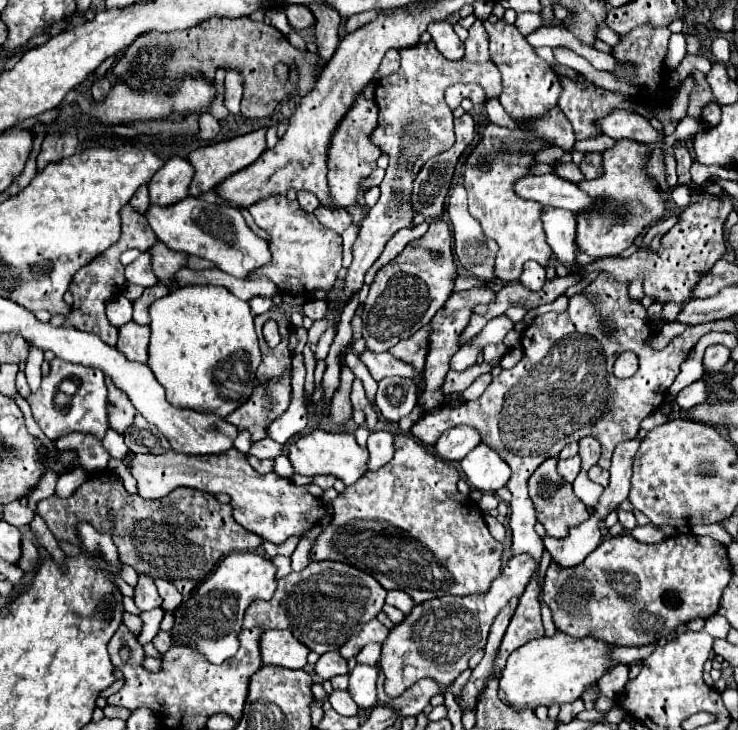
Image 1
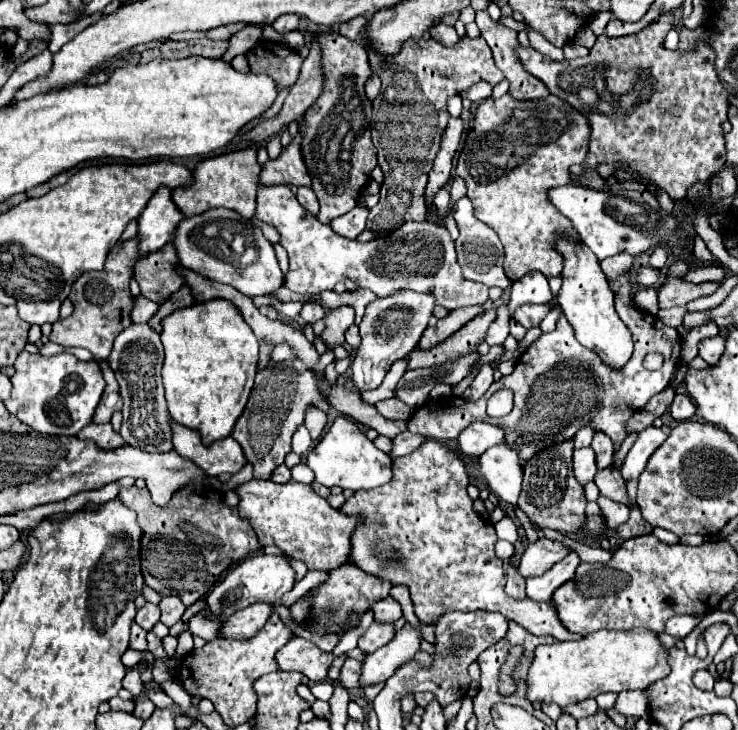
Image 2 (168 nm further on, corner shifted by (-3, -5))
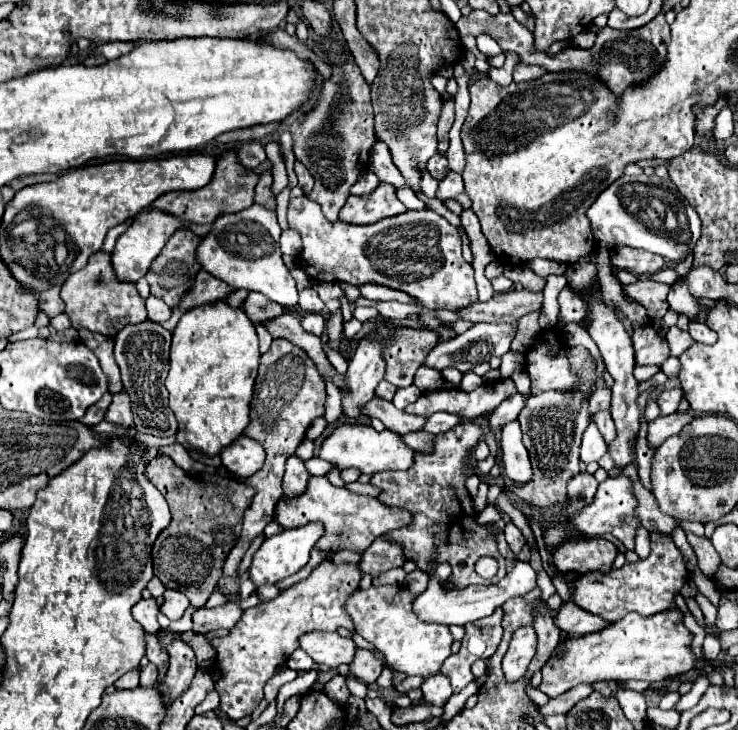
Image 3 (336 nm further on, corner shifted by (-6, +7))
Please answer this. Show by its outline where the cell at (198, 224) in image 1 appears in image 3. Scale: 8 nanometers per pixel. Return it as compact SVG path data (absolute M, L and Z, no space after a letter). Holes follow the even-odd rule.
M252 204L248 210L236 214L222 214L220 220L214 222L214 230L206 234L198 246L198 262L206 272L220 278L228 286L256 290L278 302L282 308L296 308L298 290L294 278L282 262L278 244L280 232L276 212L262 204Z

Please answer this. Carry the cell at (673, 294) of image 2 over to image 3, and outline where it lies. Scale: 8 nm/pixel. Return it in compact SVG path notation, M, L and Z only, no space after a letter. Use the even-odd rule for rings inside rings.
M652 280L646 282L634 282L634 284L624 284L622 292L630 300L636 300L640 306L648 310L650 318L662 318L666 314L666 294L670 286L658 284Z

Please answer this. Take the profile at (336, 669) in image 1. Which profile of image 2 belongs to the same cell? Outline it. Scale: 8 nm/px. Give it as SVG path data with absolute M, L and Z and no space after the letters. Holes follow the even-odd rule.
M345 658L337 682L347 690L357 688L359 686L359 672L361 672L361 662L357 662L353 658Z

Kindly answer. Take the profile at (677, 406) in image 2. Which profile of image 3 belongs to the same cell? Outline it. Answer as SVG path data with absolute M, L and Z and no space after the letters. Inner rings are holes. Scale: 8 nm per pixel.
M672 388L672 390L664 390L656 396L656 404L660 408L660 416L668 416L674 414L678 410L682 398L682 388Z

